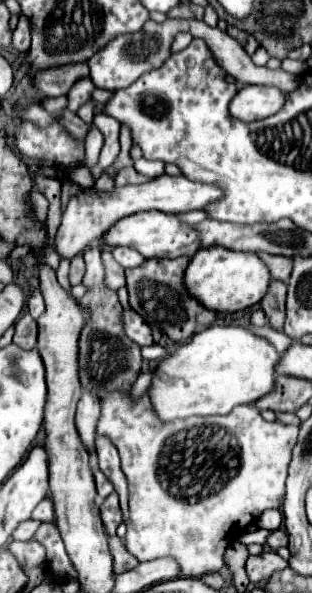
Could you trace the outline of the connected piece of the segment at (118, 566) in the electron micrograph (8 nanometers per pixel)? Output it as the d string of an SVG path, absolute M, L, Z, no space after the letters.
M109 537L111 541L109 541L109 547L111 547L111 553L113 553L113 569L115 569L115 573L125 573L125 571L129 571L129 569L133 569L133 567L137 567L139 565L139 561L137 561L137 557L133 557L125 547L123 547L123 543L121 543L121 539L119 537Z

